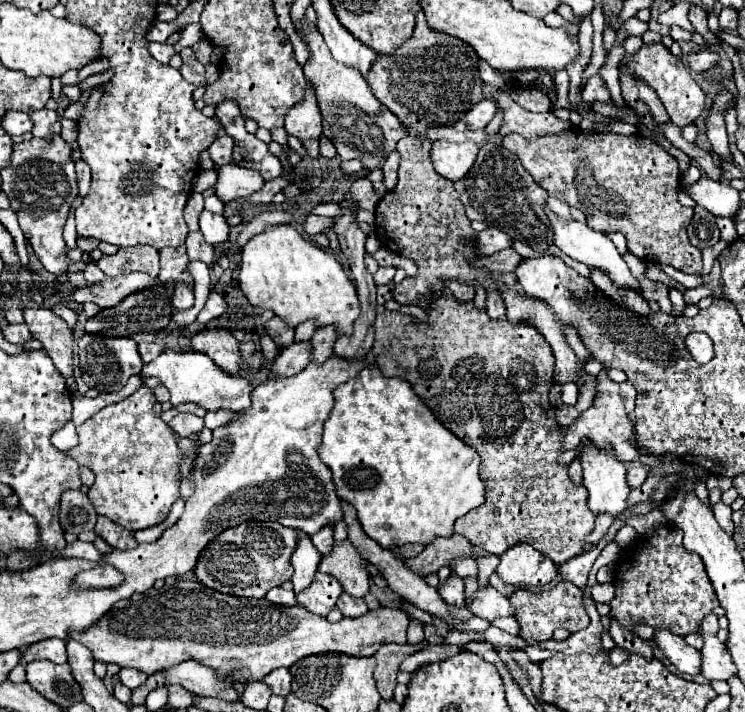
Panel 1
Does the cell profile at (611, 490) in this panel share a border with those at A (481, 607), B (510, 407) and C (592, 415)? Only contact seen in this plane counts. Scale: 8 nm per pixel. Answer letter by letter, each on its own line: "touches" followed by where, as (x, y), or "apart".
A: apart
B: touches (586, 500)
C: touches (610, 452)

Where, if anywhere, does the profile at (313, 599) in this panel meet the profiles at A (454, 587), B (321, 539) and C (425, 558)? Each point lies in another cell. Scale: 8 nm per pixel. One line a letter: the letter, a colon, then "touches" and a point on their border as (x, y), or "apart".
A: apart
B: apart
C: apart

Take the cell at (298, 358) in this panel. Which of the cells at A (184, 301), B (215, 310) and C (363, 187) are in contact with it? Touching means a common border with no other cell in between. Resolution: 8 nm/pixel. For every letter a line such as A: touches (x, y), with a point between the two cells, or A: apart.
A: apart
B: apart
C: apart

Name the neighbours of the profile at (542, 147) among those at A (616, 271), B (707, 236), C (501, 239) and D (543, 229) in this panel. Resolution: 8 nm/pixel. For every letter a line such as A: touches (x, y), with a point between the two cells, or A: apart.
A: touches (594, 229)
B: touches (687, 234)
C: apart
D: touches (525, 168)

